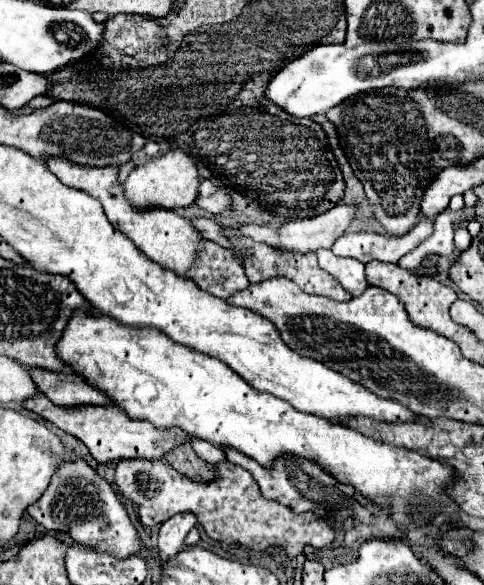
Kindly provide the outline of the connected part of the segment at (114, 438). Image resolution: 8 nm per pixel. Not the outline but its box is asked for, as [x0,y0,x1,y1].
[23,394,191,462]

